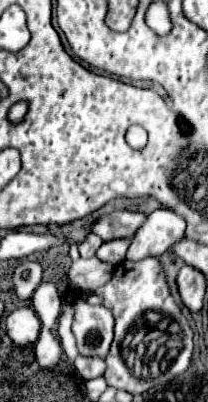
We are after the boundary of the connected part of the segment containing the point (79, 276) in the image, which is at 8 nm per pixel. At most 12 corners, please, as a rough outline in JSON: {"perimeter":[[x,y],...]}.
{"perimeter":[[97,257],[77,259],[67,279],[79,289],[97,289],[113,265]]}

